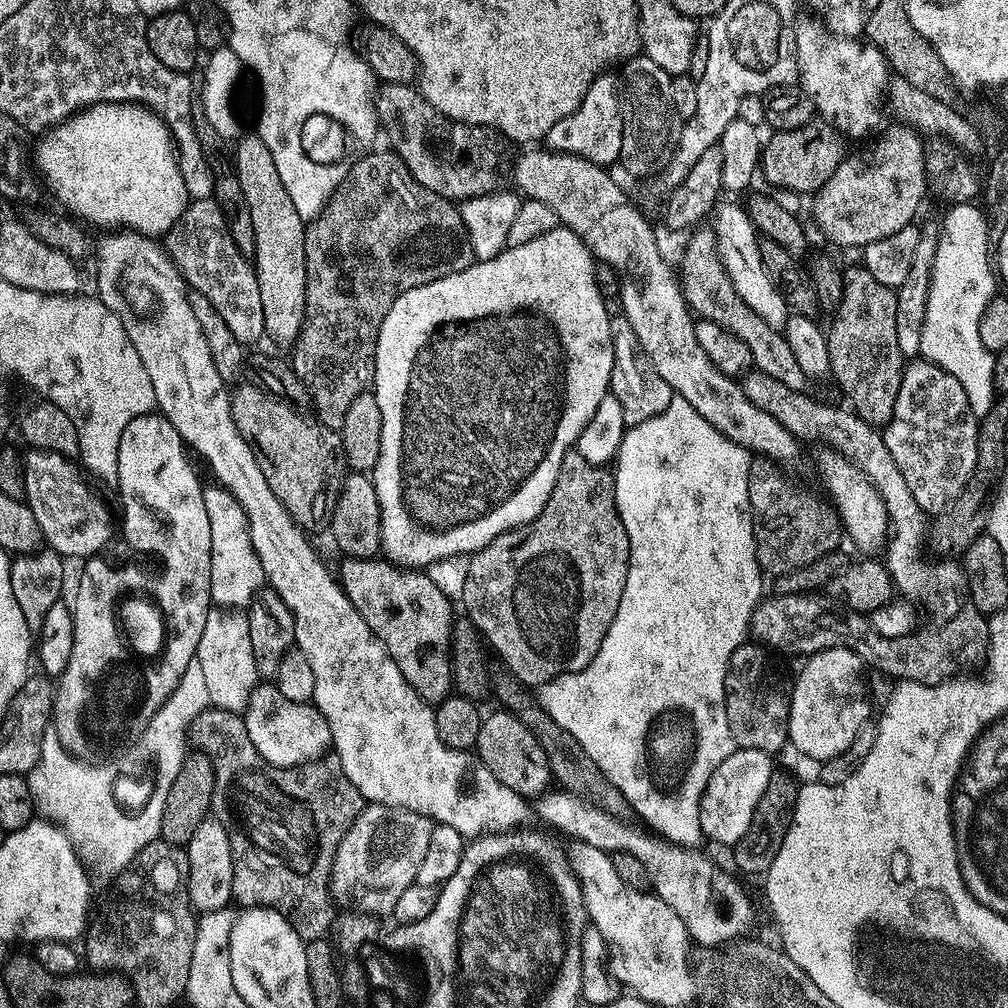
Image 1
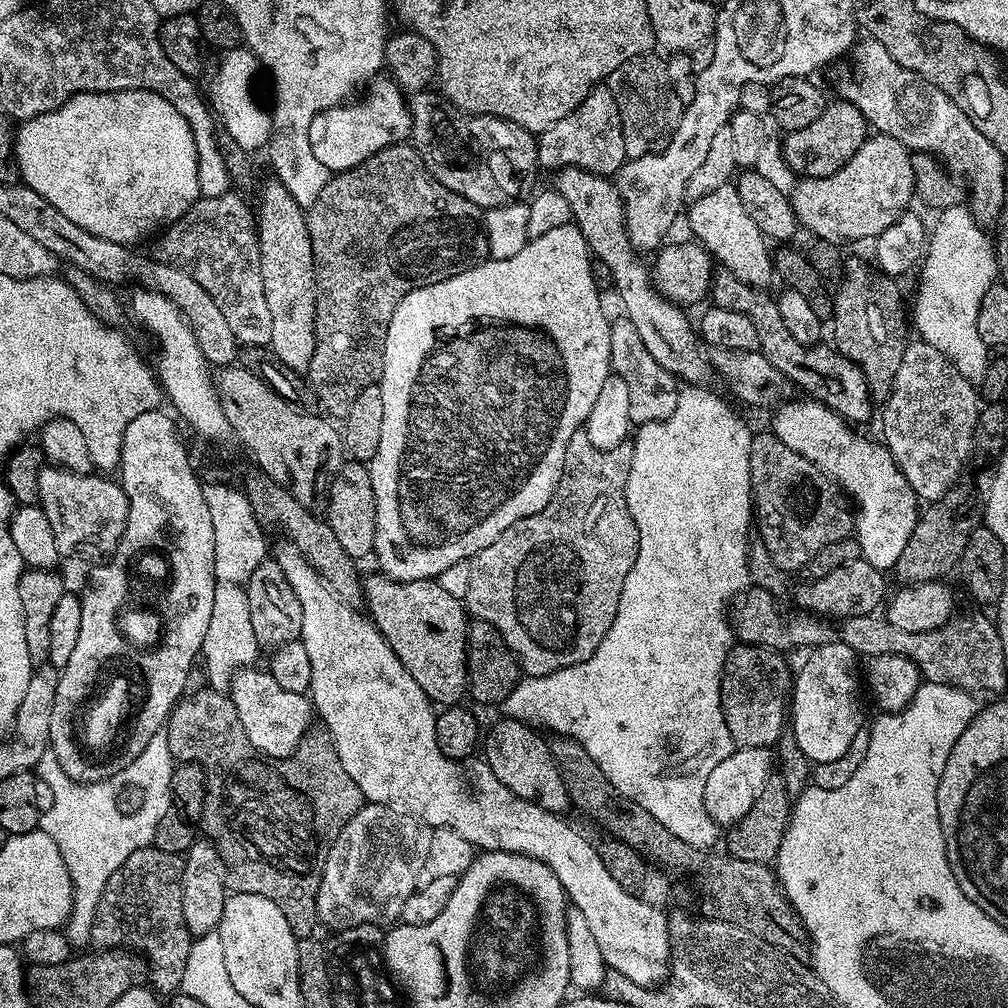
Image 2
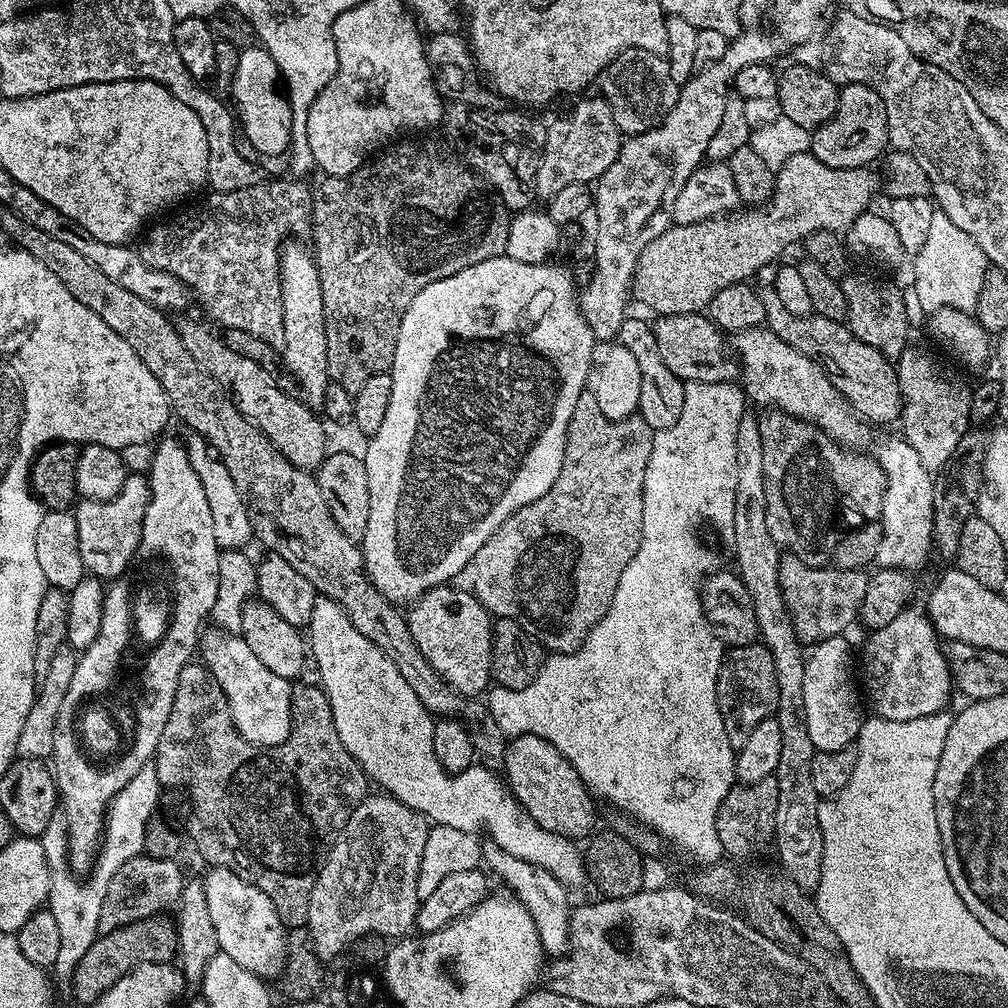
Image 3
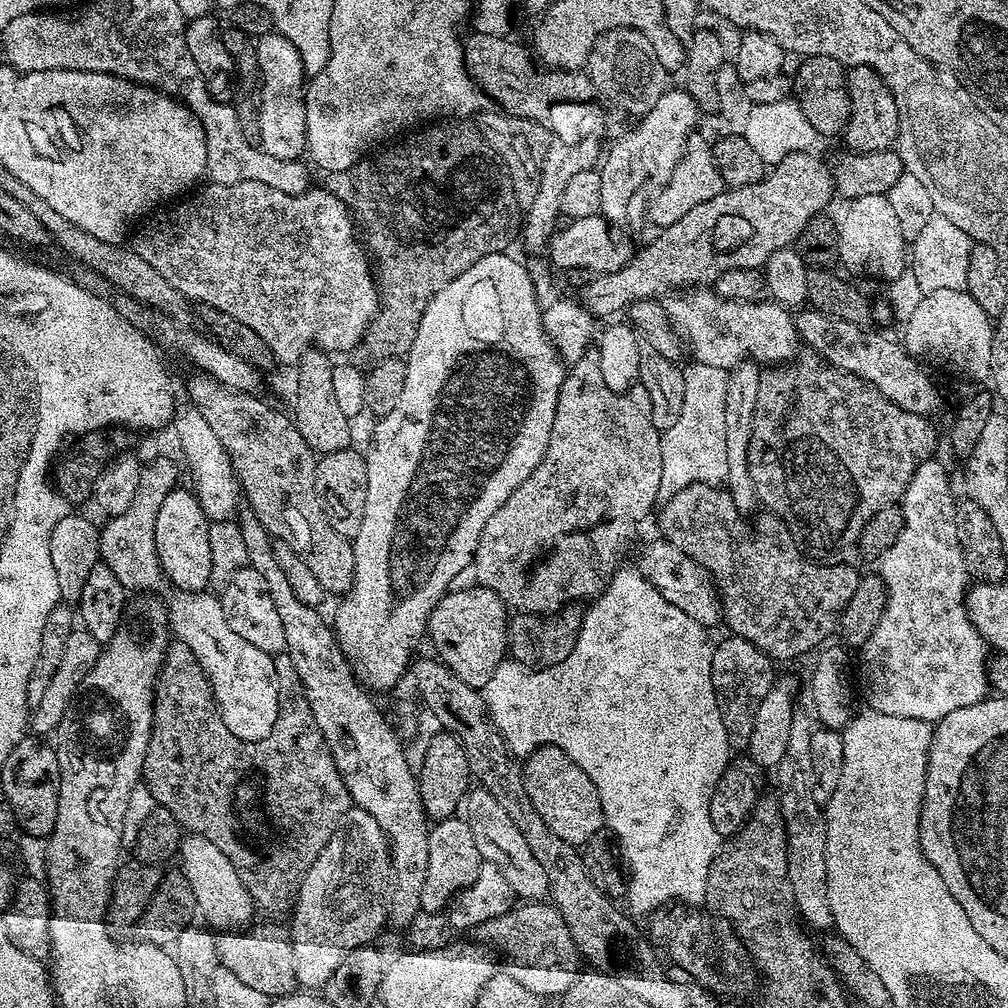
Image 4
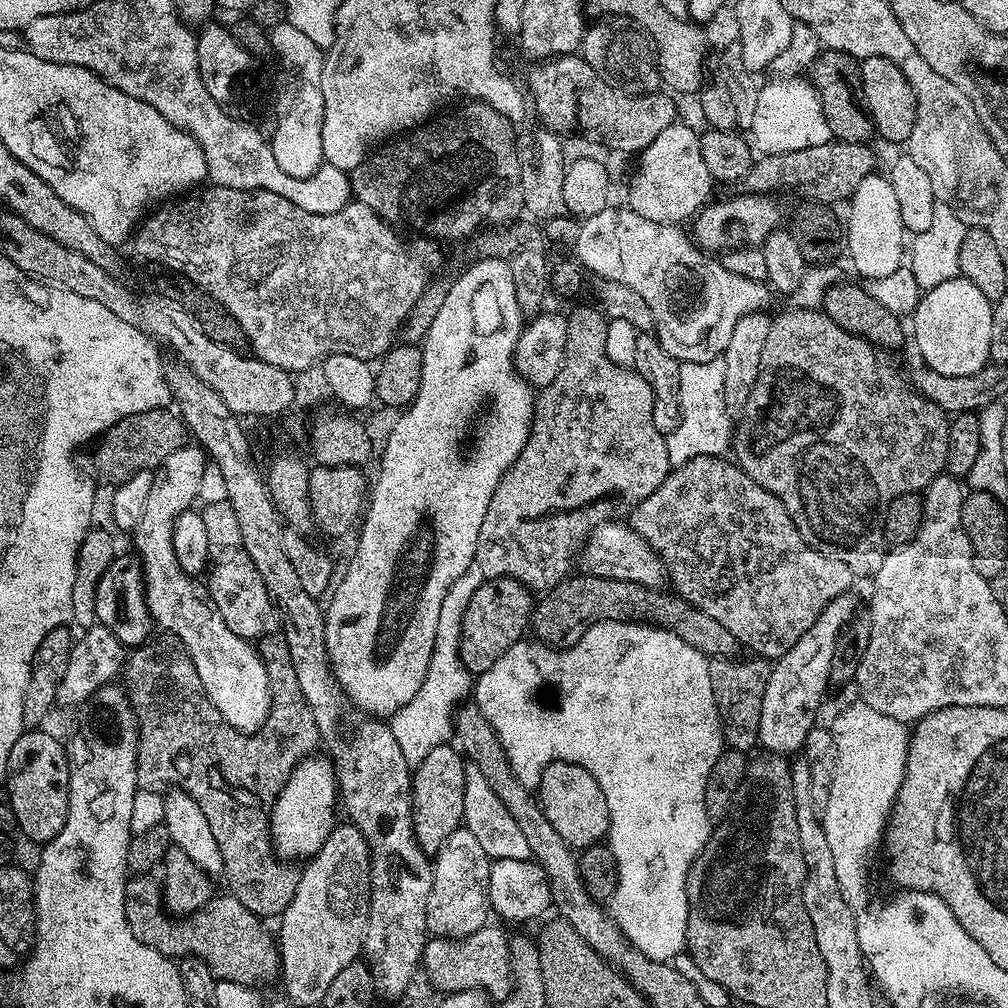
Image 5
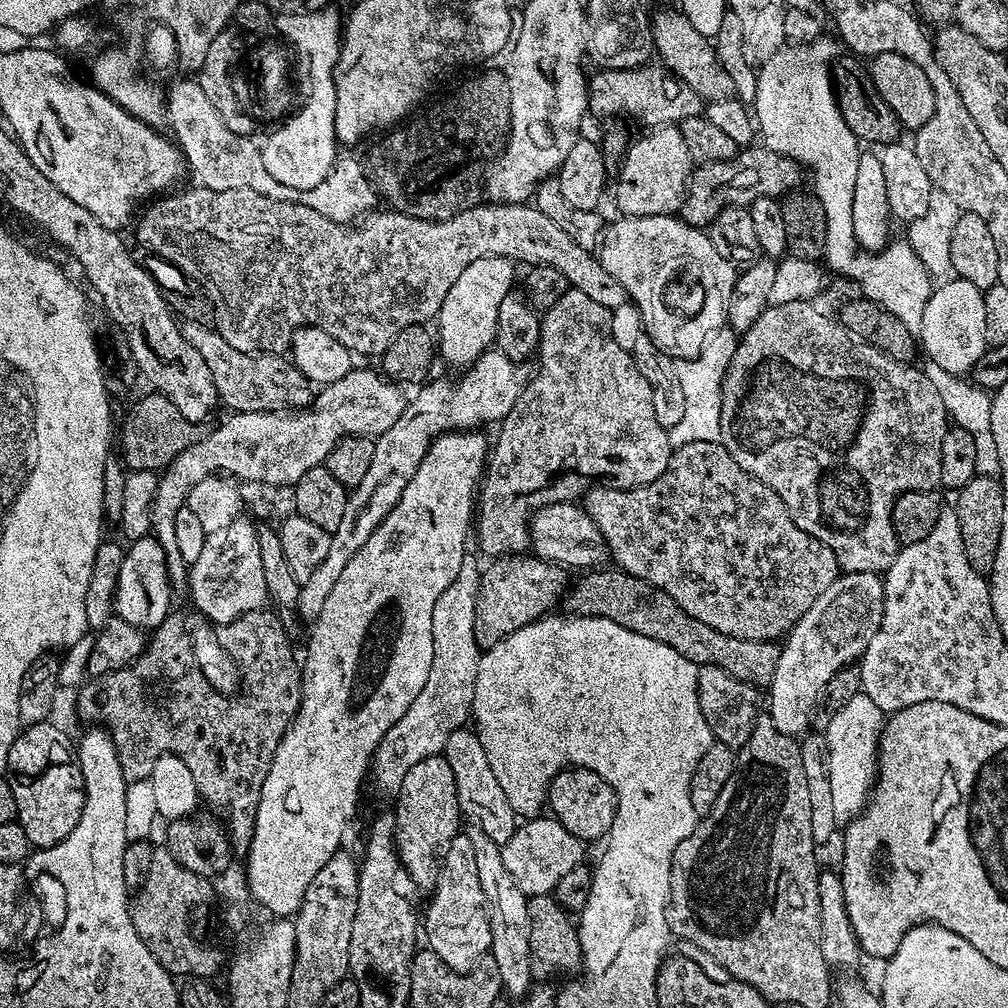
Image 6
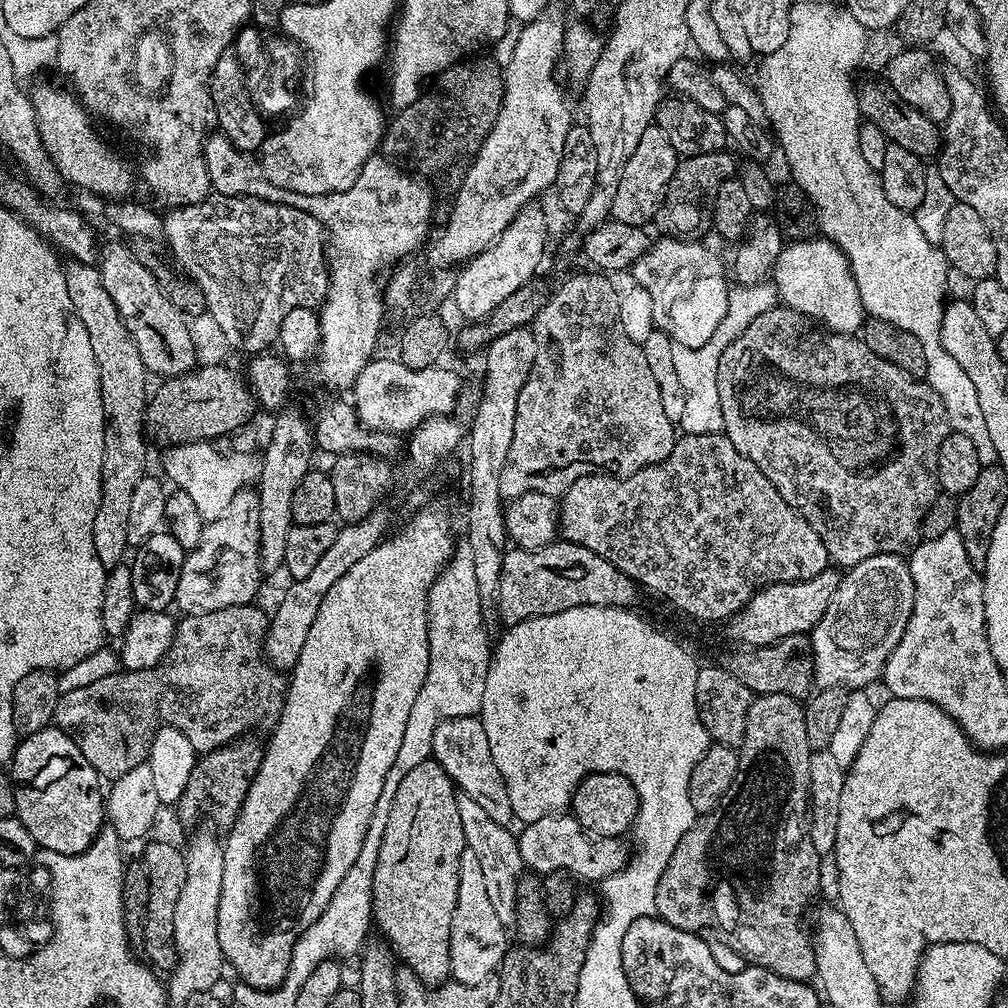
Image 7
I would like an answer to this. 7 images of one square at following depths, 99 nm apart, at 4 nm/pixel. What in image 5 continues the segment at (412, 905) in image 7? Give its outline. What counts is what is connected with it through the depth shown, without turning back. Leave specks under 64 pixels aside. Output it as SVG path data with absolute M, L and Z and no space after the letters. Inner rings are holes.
M451 743L434 746L422 762L415 765L412 774L412 821L414 834L422 851L435 854L454 834L456 828L461 827L464 819L464 791L466 790L465 757L459 747Z

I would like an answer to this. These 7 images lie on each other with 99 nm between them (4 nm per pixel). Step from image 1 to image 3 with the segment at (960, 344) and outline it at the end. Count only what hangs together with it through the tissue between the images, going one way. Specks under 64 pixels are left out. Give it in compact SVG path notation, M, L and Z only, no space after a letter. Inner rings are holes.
M933 211L930 218L930 231L926 237L926 246L922 246L920 252L915 253L916 265L912 268L911 291L918 294L918 302L922 304L922 310L926 314L937 312L939 308L957 308L963 312L972 312L978 302L978 290L982 290L982 278L986 278L986 270L990 266L986 254L982 254L982 246L966 234L966 230L961 230L959 226L954 226L950 218L946 218L943 212Z

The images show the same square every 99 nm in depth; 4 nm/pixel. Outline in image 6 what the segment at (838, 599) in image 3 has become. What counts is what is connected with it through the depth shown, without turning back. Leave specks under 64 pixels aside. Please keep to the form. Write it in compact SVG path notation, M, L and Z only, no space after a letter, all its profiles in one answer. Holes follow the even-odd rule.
M690 442L673 451L668 469L662 473L654 482L646 486L637 488L610 488L607 486L592 486L583 493L582 507L584 511L590 514L592 521L598 526L602 534L604 544L608 547L611 559L617 560L619 571L627 572L630 576L637 576L670 594L686 614L698 618L698 622L706 622L706 626L714 626L714 630L722 630L722 634L730 634L734 638L746 638L747 640L771 640L779 641L787 637L798 618L818 602L818 594L825 592L828 587L836 581L836 577L841 575L842 569L840 564L834 558L834 550L818 538L806 534L806 530L798 530L794 526L794 518L790 518L787 506L760 480L755 480L730 454L724 449L723 443L720 442Z

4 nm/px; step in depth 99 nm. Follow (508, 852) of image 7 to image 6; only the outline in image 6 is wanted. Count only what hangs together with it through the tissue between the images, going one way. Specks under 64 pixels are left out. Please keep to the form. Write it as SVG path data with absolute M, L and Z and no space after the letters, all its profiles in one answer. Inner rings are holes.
M479 826L467 829L466 835L474 842L474 859L478 865L478 878L482 881L482 894L486 894L488 913L490 914L490 930L492 931L492 947L490 955L498 966L498 978L501 989L515 998L528 995L534 984L532 959L530 958L530 910L528 897L518 890L518 882L506 870L506 862L502 860L501 845L495 844L486 834L482 834Z

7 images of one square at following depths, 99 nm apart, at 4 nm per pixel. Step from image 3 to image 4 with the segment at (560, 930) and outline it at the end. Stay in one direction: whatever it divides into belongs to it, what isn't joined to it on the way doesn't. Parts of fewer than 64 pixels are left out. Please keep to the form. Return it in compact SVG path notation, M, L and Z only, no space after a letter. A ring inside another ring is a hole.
M476 786L469 791L466 797L467 808L466 819L470 830L474 833L474 843L478 846L481 861L503 868L508 873L508 880L511 881L513 889L519 894L519 897L521 894L520 898L523 901L543 901L548 896L546 870L542 866L542 862L538 862L538 858L534 858L530 846L526 843L526 838L522 838L522 830L518 830L518 826L514 826L510 814L506 814L506 810L502 810L498 798L494 798L494 794L490 794L488 788Z

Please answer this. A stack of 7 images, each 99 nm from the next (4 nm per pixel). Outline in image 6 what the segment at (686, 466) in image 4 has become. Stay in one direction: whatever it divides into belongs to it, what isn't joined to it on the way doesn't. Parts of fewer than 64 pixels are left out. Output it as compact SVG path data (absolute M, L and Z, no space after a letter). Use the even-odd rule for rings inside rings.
M732 330L727 331L713 331L694 359L676 361L678 382L682 382L682 395L686 398L686 414L682 414L682 422L678 422L678 426L668 429L668 437L673 449L690 442L717 442L720 440L722 382L738 343L737 333Z

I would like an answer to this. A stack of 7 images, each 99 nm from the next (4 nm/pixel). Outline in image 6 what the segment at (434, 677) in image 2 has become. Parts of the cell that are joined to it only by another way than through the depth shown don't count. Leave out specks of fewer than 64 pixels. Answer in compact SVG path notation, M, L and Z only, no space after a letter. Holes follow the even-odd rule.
M535 554L497 556L489 564L492 565L480 573L476 603L476 639L484 648L549 615L555 609L552 607L563 601L570 587L569 569L551 560L541 560Z

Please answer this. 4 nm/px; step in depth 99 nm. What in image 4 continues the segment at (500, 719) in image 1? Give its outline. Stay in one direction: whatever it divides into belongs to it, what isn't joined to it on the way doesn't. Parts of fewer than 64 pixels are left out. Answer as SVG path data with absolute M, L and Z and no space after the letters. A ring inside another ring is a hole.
M544 745L526 757L522 767L530 800L534 802L538 814L542 814L542 822L546 822L546 826L550 826L562 842L583 846L587 840L594 838L594 834L602 831L606 824L602 798L598 798L598 790L590 774L586 774L586 770L582 770L582 766L578 766L578 762L574 762L565 750Z

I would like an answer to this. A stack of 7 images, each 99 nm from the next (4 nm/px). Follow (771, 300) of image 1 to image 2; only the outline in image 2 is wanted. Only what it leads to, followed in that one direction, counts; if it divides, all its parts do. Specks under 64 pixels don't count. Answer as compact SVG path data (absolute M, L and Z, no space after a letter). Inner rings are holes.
M735 183L718 186L705 196L691 201L687 205L686 216L687 212L688 228L697 237L692 236L718 261L721 269L732 272L734 278L751 284L753 288L764 290L769 287L767 284L774 280L774 260L770 252L768 256L770 244L758 226L754 226L750 214L746 214Z

